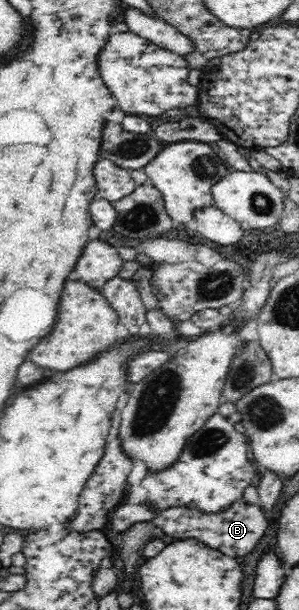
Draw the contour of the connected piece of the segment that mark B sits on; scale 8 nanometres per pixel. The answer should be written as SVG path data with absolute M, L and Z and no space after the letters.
M243 500L234 502L228 509L219 514L201 513L197 509L187 507L173 507L157 513L149 523L161 527L164 534L175 540L195 539L205 545L230 556L244 556L249 554L267 530L265 511L258 505L247 505Z

